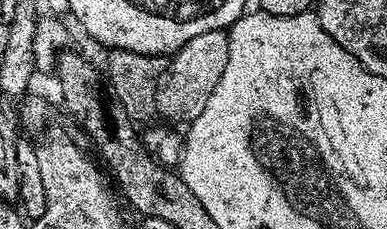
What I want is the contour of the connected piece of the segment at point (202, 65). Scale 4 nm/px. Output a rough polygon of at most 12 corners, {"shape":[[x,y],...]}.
{"shape":[[225,30],[203,32],[159,76],[157,112],[202,115],[229,59]]}

